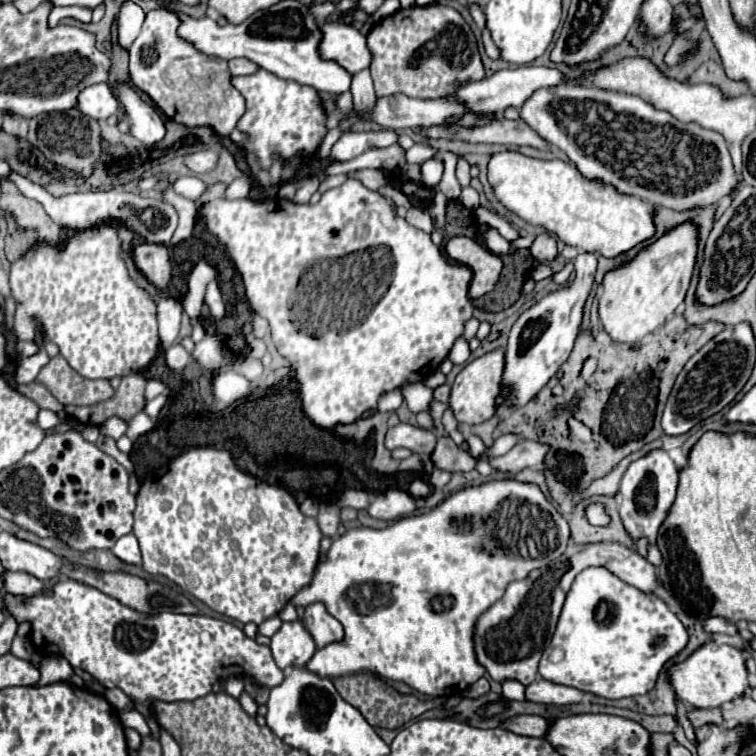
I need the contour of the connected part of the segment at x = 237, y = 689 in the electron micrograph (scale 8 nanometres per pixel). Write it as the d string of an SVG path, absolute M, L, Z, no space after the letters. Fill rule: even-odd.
M229 678L223 682L223 692L233 696L233 698L239 698L241 692L243 692L243 680L241 678Z

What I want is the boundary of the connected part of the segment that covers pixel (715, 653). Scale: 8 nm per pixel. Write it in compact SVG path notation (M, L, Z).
M707 642L705 646L697 648L687 660L673 664L667 670L667 676L677 698L689 702L695 708L717 708L725 702L743 696L745 690L749 688L745 656L741 654L739 648L729 644L715 646L713 642Z

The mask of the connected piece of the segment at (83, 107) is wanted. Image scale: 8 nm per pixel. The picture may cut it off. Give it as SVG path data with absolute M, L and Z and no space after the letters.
M93 84L87 86L77 98L77 110L95 120L107 120L119 108L117 100L113 98L109 84Z

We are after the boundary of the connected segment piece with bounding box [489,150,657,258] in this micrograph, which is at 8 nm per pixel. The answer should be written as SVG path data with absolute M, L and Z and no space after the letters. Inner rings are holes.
M507 150L491 156L489 182L501 204L519 218L529 224L539 224L555 232L567 246L595 256L617 258L637 244L651 240L657 232L655 206L637 196L623 196L615 192L615 188L591 184L591 180L583 180L583 176L575 172L573 164L563 160L535 160Z

